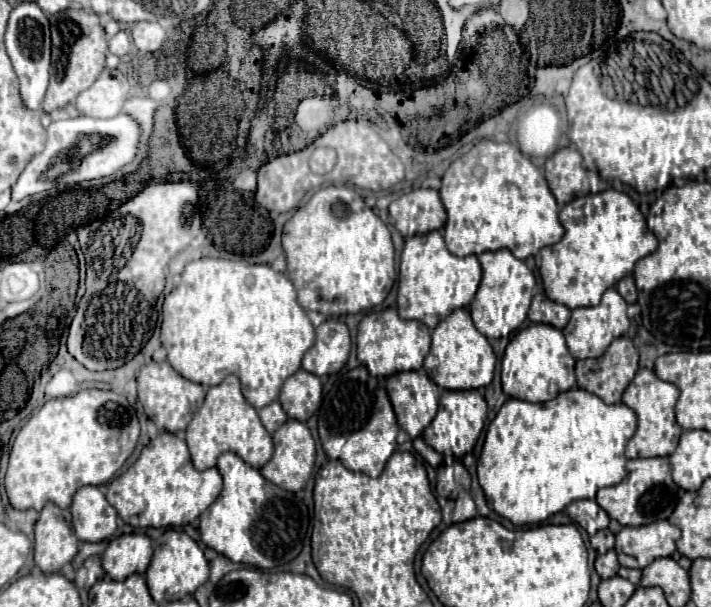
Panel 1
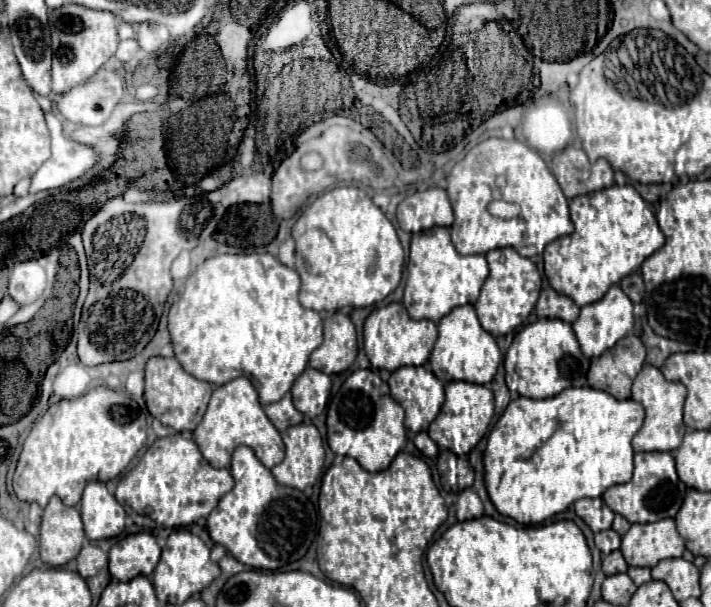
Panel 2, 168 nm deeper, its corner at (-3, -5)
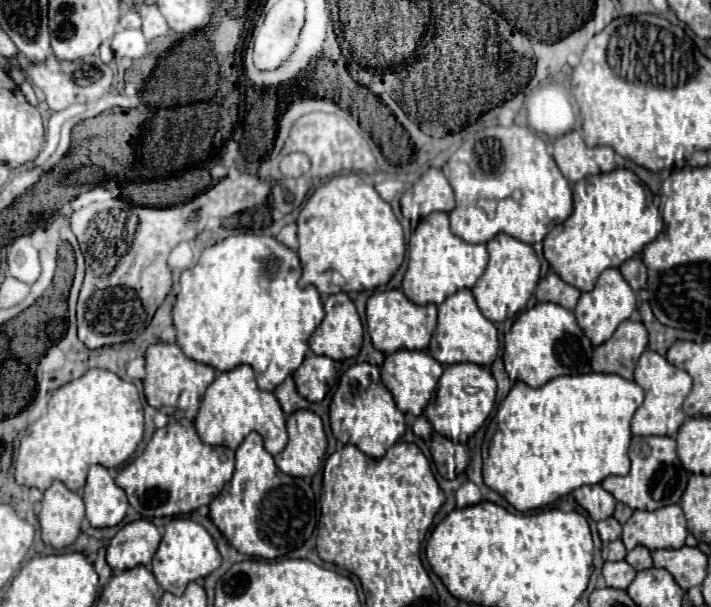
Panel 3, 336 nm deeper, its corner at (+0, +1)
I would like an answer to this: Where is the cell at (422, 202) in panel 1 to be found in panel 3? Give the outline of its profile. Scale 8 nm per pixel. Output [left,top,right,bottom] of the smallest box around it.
[400,168,454,224]

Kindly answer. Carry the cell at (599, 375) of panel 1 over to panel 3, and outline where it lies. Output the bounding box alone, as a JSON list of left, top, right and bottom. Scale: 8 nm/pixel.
[592,320,648,380]

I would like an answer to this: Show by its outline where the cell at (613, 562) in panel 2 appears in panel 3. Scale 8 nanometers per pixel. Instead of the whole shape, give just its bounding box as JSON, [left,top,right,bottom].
[602,540,626,560]

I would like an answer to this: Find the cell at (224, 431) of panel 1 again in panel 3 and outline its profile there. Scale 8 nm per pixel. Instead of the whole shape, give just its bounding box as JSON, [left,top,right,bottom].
[194,364,288,456]

